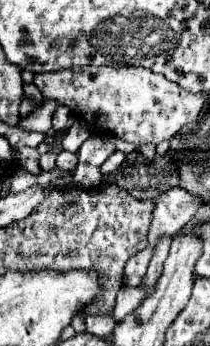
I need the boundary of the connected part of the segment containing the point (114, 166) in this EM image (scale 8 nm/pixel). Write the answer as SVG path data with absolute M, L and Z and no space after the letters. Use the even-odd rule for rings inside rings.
M121 151L113 153L101 166L101 172L104 175L115 172L124 162L126 155Z

